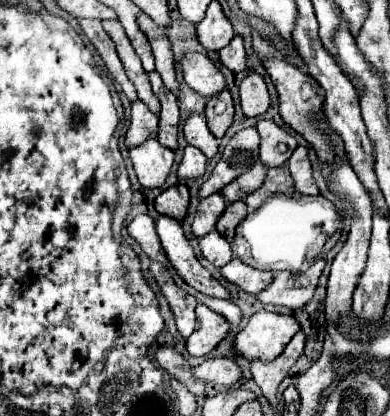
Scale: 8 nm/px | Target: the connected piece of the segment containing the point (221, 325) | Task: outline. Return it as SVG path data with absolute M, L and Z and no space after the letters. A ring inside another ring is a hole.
M197 304L197 328L187 338L187 352L191 356L205 356L209 354L229 332L227 320L209 310L205 304Z

